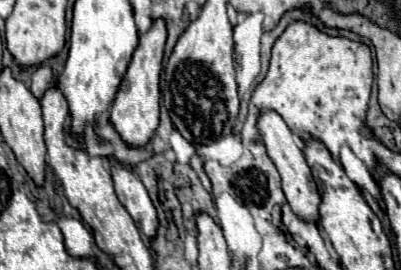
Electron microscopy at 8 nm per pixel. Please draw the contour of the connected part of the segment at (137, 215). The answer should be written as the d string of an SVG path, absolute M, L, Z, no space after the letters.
M109 158L109 164L111 164L111 178L115 182L115 192L117 192L119 202L131 214L139 232L151 240L151 234L155 234L159 220L157 220L155 206L153 206L145 186L131 170L123 168L117 160Z

